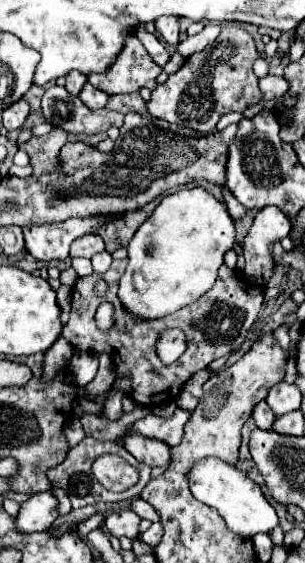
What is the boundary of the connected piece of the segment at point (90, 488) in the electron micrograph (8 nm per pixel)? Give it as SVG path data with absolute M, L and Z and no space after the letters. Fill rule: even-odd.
M85 436L75 448L69 450L65 462L61 462L59 466L55 466L55 468L51 468L51 470L47 472L47 478L49 478L49 482L51 482L53 488L63 488L63 490L67 492L67 496L71 498L73 508L83 508L83 506L87 506L87 504L99 504L99 502L123 502L123 500L133 500L133 498L137 498L137 496L141 494L141 490L147 486L147 482L151 480L151 466L147 466L147 464L135 460L123 446L117 446L115 442L99 442L99 440L95 440L95 438ZM109 452L111 452L111 454L119 454L119 456L123 456L131 466L137 466L137 468L139 468L141 478L139 478L139 482L137 482L135 486L131 486L131 490L113 494L113 492L105 490L105 488L97 482L97 478L93 476L93 472L91 472L91 464L93 464L93 460L95 460L97 456L101 456L101 454L109 454Z

